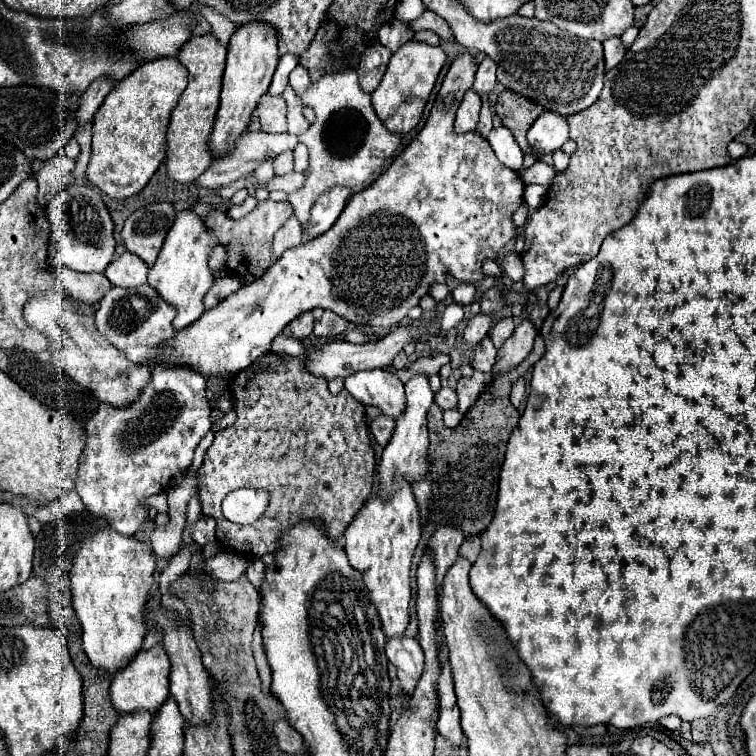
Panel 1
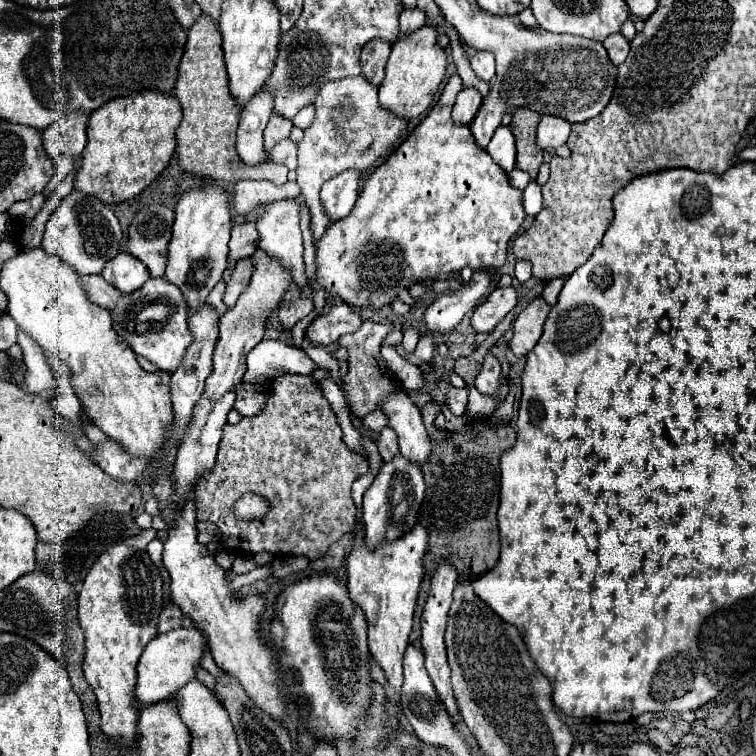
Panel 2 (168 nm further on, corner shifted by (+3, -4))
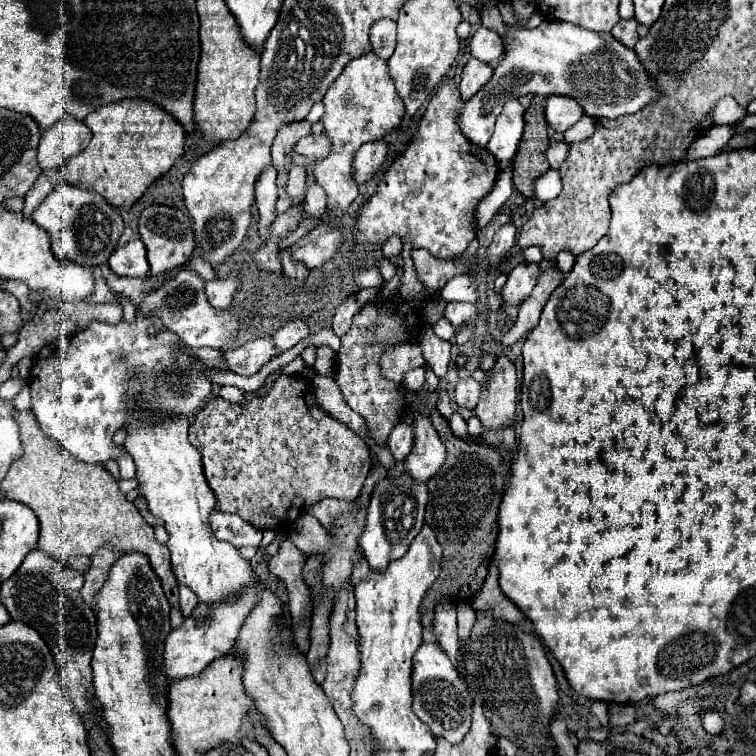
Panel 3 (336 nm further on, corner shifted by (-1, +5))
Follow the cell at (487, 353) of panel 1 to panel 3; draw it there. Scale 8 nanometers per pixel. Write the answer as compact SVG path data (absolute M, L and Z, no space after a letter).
M498 357L496 365L486 371L486 381L482 383L480 403L476 415L486 429L498 429L512 425L516 419L516 391L518 377L516 367L508 357Z

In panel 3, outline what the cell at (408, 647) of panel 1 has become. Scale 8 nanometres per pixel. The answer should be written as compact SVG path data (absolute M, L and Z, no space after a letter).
M422 643L414 653L412 665L412 709L430 727L436 737L444 737L450 743L460 743L470 729L472 719L472 693L454 669L446 653L436 643Z

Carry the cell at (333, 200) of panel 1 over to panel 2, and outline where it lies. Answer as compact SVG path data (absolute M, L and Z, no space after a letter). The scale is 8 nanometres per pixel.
M346 170L322 186L320 198L332 220L344 218L354 208L360 194L360 176L358 170Z

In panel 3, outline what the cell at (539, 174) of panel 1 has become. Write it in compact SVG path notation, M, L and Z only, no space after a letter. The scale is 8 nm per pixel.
M564 141L560 143L552 143L546 151L546 159L550 163L550 169L558 169L560 163L566 159L566 153L568 153L568 145Z

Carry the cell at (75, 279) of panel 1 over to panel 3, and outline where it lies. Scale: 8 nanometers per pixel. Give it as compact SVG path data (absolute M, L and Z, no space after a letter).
M102 265L100 269L102 269L102 275L104 275L108 287L112 289L112 293L116 293L116 295L120 295L120 297L128 297L128 299L132 299L132 303L140 303L142 295L146 295L150 289L162 285L162 281L158 281L158 283L154 283L154 285L146 285L144 279L118 277L118 275L114 275L114 271L110 271L108 265Z

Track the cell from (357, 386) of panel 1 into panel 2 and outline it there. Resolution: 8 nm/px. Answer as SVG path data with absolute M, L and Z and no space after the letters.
M396 390L382 402L380 408L390 418L388 426L398 434L400 454L412 464L424 466L432 452L432 444L416 404L408 398L406 392Z

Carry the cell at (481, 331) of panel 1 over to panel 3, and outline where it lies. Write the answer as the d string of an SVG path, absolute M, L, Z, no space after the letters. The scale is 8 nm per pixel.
M532 263L516 265L508 275L508 283L500 291L502 303L504 305L520 305L534 289L536 279L538 279L538 271L540 271L540 267L532 265Z

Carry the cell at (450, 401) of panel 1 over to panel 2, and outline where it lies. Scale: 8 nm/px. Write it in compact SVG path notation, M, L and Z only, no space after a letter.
M450 388L448 390L448 408L456 416L464 416L468 402L468 388Z

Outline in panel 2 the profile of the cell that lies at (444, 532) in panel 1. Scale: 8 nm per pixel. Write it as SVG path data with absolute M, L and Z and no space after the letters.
M442 564L442 568L436 568L434 576L432 576L432 588L422 612L422 650L426 656L426 670L438 690L438 694L442 694L442 702L446 704L450 716L458 714L458 706L456 706L456 698L452 692L452 684L450 684L450 666L448 666L448 658L446 658L446 646L444 646L444 632L446 632L446 620L448 620L448 610L452 604L452 588L456 584L456 572L450 568L450 564Z

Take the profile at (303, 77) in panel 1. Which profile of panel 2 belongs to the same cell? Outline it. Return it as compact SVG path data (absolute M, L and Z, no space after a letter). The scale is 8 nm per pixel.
M306 106L306 108L302 108L302 112L298 112L298 116L294 116L294 126L298 126L298 128L306 128L306 126L310 126L310 122L314 120L314 106Z

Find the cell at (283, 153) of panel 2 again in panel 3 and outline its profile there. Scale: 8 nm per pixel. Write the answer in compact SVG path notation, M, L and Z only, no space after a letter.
M306 135L298 139L298 143L294 145L294 151L308 159L320 159L330 153L330 141L324 135Z

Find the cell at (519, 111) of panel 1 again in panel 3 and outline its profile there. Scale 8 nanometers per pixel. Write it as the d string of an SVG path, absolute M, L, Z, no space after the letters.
M532 103L524 113L524 135L514 157L514 187L526 195L526 199L532 195L532 181L550 169L546 161L546 127L542 105Z

